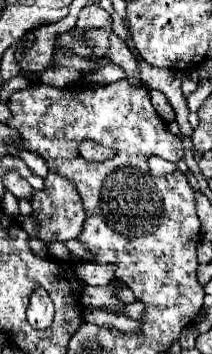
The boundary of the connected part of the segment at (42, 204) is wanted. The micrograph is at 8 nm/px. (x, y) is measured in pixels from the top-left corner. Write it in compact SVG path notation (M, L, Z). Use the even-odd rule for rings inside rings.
M48 173L48 177L44 179L44 189L34 191L28 197L28 201L32 205L32 217L40 227L36 229L38 239L46 243L54 243L54 241L74 239L80 233L84 223L84 209L80 205L80 195L76 195L72 185L68 185L68 181L64 181L64 177L60 177L58 173Z

